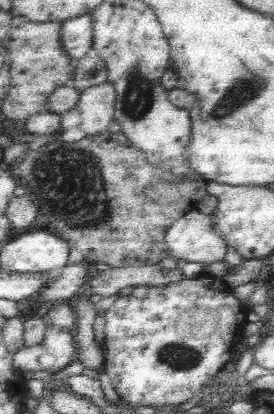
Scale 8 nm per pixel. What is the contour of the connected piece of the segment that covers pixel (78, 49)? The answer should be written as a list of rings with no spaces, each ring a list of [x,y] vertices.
[[[78,16],[62,22],[63,48],[73,60],[80,59],[92,51],[94,20],[92,16]]]

